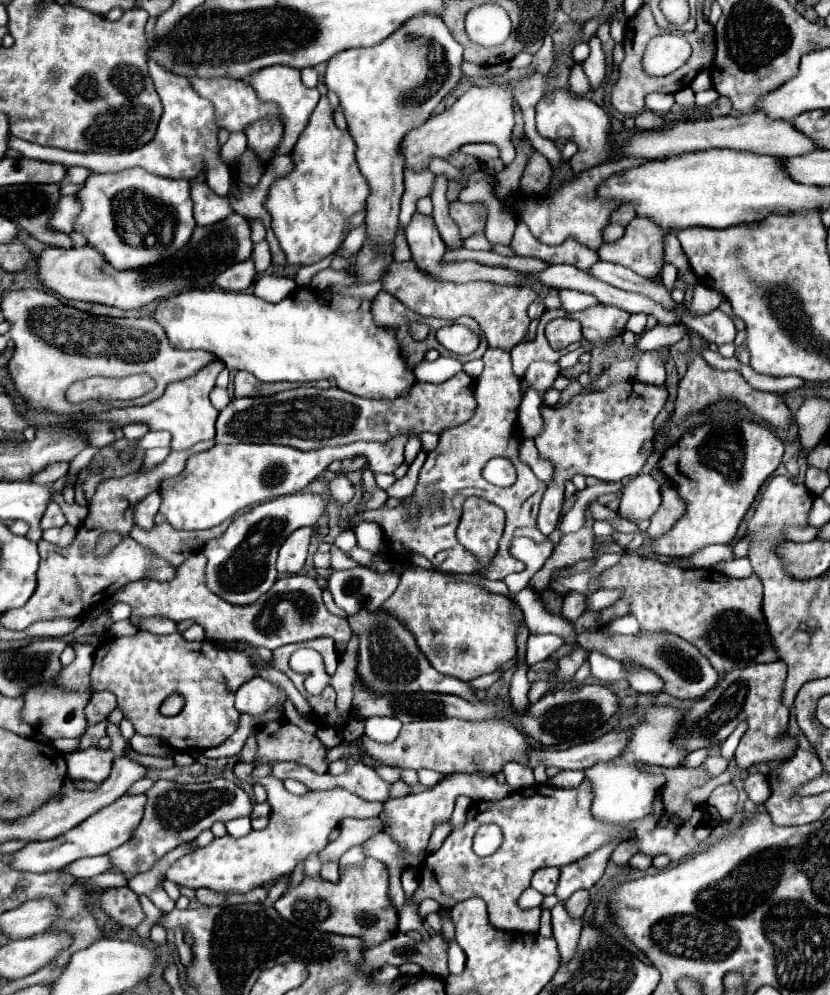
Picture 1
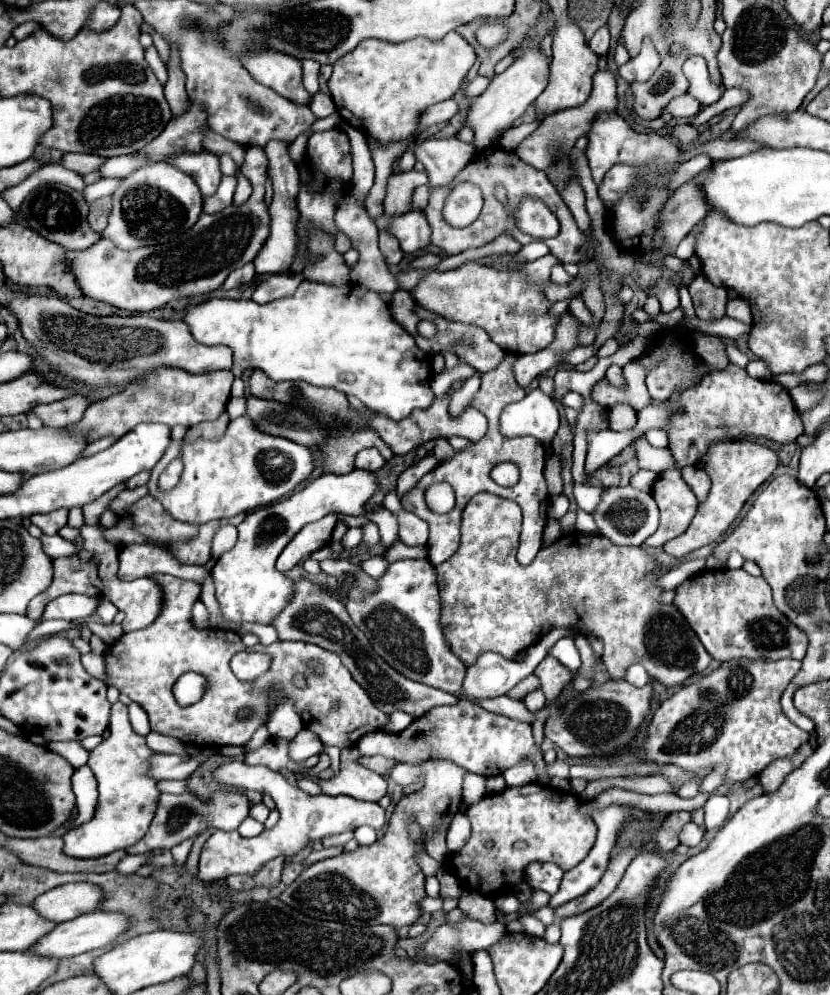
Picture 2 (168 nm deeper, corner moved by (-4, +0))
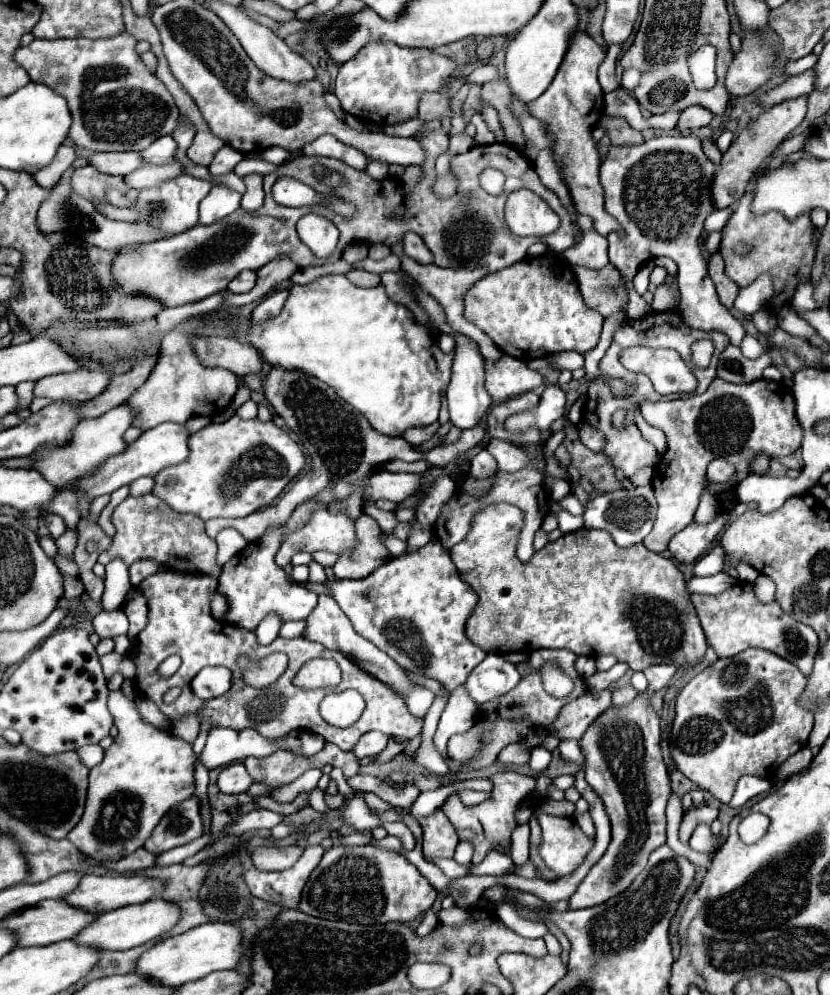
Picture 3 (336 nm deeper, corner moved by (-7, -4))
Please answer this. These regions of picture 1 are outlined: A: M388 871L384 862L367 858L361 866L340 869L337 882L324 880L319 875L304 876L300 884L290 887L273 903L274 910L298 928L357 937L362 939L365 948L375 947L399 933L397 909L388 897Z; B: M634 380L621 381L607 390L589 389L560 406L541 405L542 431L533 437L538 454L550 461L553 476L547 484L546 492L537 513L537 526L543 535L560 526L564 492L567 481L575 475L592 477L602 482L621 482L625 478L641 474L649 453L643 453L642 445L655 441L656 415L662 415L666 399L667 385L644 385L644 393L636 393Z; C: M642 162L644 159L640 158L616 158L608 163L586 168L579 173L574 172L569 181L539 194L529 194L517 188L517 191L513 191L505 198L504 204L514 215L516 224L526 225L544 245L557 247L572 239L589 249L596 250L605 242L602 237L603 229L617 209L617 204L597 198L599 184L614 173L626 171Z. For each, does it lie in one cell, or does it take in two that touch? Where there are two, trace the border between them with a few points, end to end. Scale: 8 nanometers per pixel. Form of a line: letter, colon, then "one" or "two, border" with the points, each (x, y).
A: one
B: one
C: one

